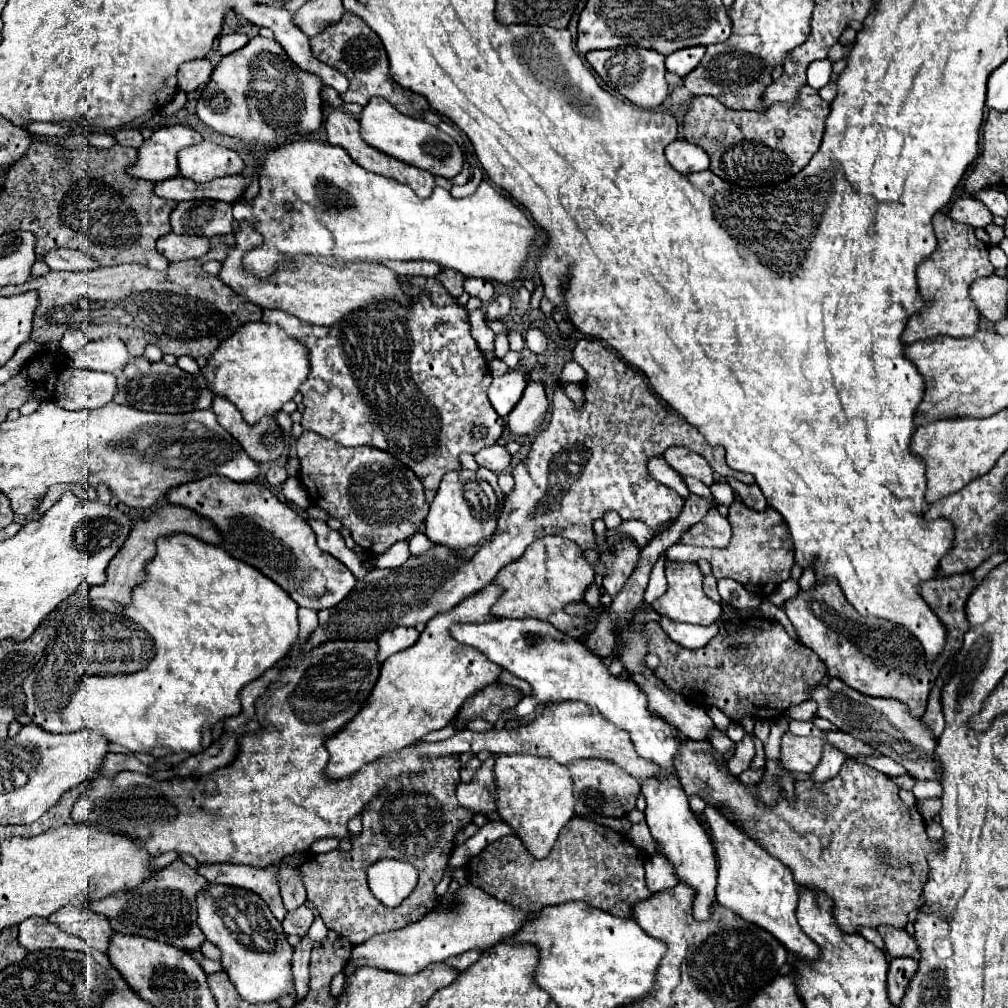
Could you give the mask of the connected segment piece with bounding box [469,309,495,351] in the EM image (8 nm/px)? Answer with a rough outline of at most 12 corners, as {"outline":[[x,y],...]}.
{"outline":[[483,311],[469,313],[471,335],[481,349],[493,351],[495,333],[487,327]]}

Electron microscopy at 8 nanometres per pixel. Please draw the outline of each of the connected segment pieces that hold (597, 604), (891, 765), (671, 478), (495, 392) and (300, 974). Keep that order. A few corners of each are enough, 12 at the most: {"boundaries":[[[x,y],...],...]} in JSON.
{"boundaries":[[[591,585],[585,593],[585,603],[589,603],[597,615],[603,611],[599,601],[597,585]],[[887,756],[856,757],[875,770],[896,777],[907,769]],[[663,457],[649,461],[649,473],[683,499],[689,489]],[[519,371],[495,377],[487,389],[499,417],[507,417],[527,385]],[[303,941],[293,953],[293,977],[297,1001],[309,989],[311,941]]]}

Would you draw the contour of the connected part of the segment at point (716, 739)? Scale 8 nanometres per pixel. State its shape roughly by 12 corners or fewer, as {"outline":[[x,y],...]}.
{"outline":[[713,735],[711,745],[723,755],[735,749],[725,735]]}

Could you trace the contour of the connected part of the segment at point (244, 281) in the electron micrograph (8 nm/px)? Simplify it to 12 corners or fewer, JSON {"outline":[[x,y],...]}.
{"outline":[[247,223],[219,273],[235,293],[331,327],[373,303],[411,305],[385,265],[301,259],[273,283],[241,275]]}

